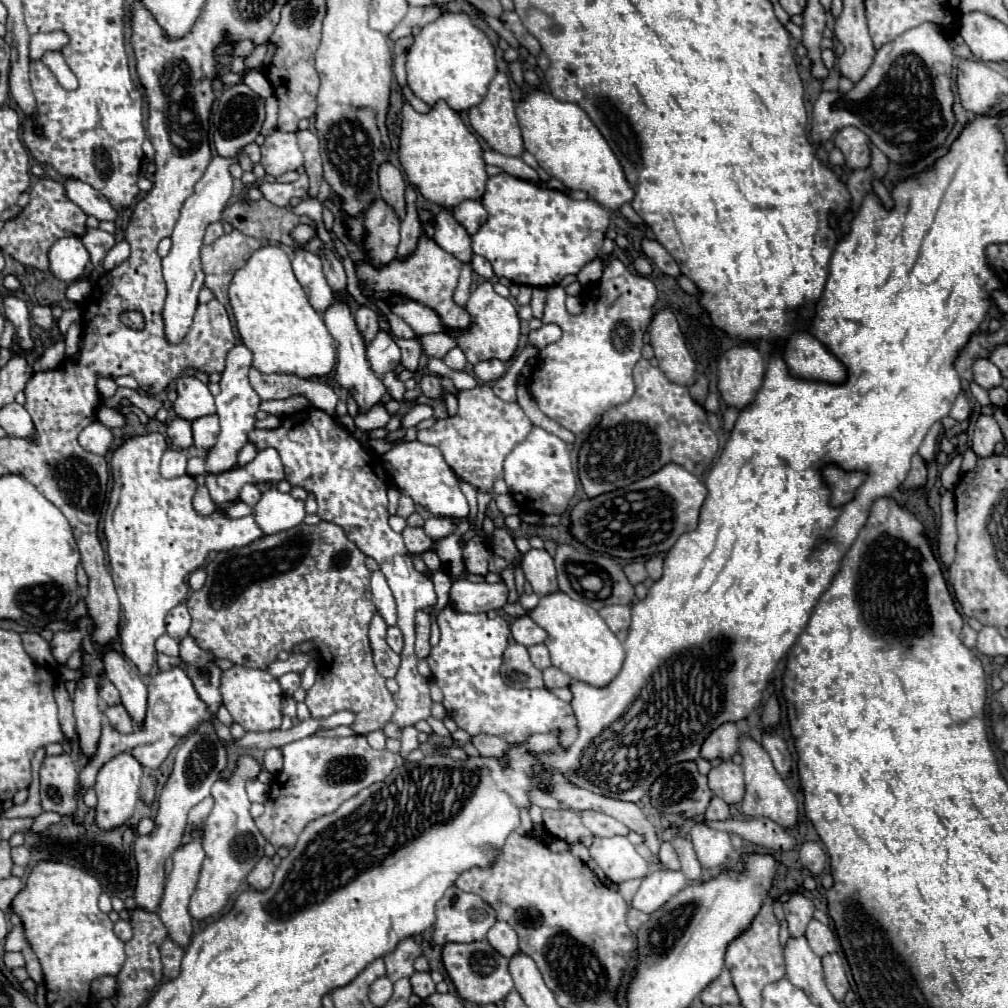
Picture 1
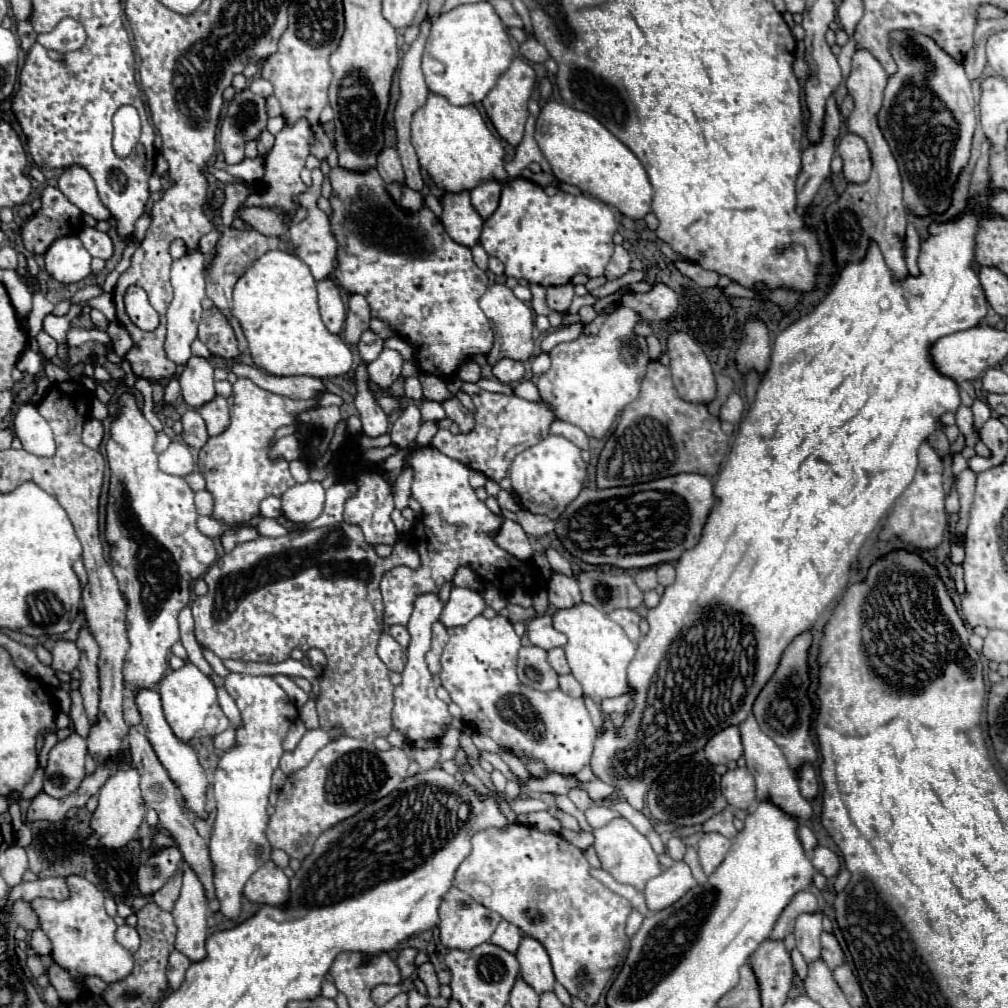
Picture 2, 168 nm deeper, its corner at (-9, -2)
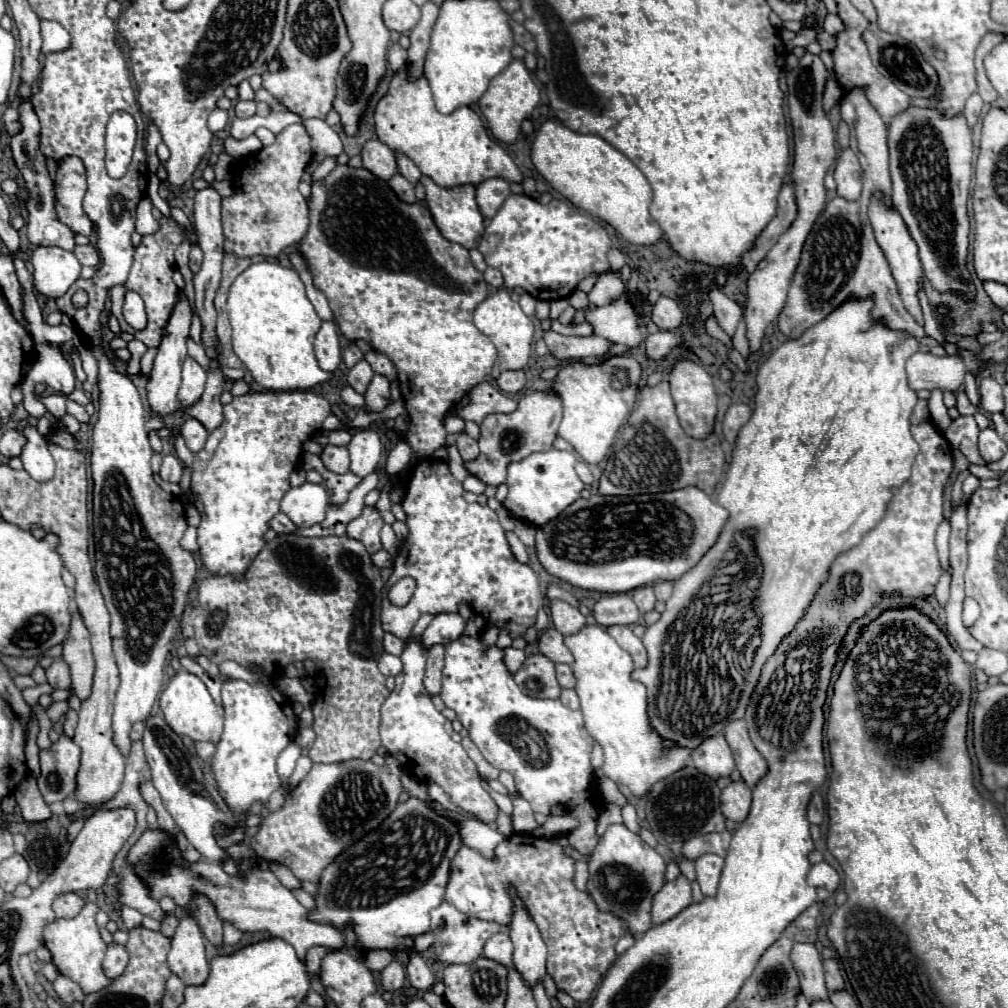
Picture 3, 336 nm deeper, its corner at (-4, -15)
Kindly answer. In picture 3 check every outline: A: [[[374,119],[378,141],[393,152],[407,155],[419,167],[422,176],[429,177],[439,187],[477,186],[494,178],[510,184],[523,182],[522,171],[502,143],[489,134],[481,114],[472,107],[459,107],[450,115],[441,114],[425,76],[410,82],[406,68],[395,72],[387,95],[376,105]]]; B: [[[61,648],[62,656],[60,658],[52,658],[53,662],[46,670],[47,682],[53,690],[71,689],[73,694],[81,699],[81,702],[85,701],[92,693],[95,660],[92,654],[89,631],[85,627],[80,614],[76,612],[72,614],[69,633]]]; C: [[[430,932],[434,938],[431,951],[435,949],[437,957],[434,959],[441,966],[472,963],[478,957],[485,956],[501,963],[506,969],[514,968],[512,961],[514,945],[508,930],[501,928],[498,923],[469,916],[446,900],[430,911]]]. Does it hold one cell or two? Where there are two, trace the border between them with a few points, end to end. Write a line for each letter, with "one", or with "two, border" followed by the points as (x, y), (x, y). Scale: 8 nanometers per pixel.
A: one
B: two, border (61, 656), (68, 664), (71, 688)
C: two, border (502, 930), (493, 934), (484, 943), (482, 955)

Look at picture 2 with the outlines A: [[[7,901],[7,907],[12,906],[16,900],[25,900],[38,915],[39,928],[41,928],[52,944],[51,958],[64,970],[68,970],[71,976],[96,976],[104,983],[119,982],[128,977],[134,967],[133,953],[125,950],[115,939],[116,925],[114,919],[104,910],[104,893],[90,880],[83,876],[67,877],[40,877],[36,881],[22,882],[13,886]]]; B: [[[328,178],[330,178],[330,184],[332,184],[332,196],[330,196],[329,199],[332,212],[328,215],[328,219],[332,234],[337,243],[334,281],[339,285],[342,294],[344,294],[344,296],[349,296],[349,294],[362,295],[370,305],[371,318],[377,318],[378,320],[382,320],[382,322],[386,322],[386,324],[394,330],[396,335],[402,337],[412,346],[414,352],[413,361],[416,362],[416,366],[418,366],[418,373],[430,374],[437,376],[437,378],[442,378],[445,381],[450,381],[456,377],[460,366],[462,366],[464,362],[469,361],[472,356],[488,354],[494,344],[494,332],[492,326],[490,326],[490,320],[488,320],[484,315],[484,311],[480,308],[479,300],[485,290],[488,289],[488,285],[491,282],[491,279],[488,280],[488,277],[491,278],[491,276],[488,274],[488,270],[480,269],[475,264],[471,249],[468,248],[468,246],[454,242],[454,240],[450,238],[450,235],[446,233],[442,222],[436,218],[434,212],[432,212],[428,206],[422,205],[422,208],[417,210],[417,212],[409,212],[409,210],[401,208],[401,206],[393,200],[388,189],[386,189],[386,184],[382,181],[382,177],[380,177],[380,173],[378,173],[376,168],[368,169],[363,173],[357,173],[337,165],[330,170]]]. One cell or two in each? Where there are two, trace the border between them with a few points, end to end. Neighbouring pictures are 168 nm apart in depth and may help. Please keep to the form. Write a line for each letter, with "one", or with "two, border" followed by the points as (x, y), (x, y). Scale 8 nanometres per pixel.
A: two, border (66, 877), (69, 890), (66, 898), (58, 900), (35, 897), (30, 902)
B: one

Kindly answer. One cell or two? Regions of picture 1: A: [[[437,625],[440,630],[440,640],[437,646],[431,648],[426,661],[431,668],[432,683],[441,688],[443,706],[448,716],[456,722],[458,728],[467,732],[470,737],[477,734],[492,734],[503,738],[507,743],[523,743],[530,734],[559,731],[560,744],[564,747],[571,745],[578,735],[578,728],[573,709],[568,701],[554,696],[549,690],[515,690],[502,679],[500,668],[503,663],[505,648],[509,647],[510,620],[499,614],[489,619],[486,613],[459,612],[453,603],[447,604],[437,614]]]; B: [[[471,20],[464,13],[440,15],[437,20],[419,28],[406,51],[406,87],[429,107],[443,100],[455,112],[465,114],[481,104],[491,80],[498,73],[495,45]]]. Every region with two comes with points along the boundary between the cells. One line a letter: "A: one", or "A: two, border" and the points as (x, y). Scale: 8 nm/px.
A: one
B: one

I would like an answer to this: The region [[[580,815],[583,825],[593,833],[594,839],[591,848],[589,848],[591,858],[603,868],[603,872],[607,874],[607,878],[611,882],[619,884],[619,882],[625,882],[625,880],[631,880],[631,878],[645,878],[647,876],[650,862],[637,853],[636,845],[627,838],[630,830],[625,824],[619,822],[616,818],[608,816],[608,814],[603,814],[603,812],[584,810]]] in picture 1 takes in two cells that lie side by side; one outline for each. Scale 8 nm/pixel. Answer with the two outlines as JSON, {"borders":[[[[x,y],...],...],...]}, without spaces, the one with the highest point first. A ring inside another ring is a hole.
{"borders":[[[[584,810],[580,813],[583,825],[588,831],[593,833],[593,837],[607,838],[612,836],[628,836],[629,828],[622,824],[616,818],[603,814],[603,812],[594,812]]],[[[626,836],[594,837],[589,852],[615,884],[631,878],[645,878],[649,872],[650,862],[637,853],[636,845]]]]}

